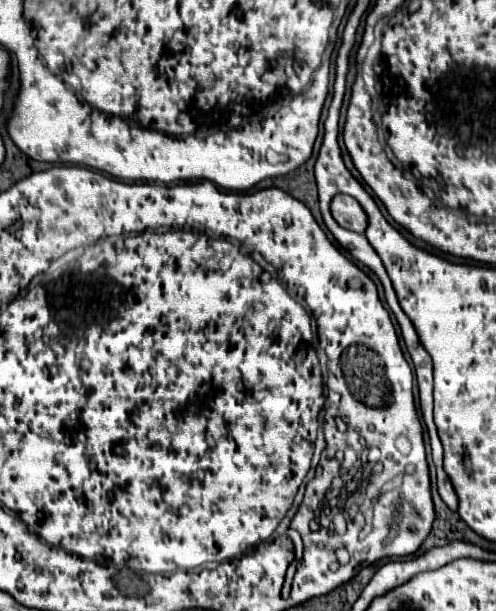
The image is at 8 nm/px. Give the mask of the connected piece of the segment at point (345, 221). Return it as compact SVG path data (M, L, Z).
M336 194L330 202L330 212L334 216L334 220L348 228L348 230L356 230L358 234L364 234L364 222L366 222L366 214L360 208L360 204L346 194Z

